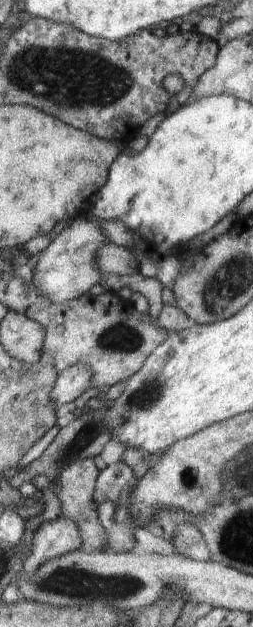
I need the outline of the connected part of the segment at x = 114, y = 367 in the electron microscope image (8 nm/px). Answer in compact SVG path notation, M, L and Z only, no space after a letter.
M35 291L25 314L43 325L42 355L49 353L54 357L58 373L74 364L89 365L95 387L106 391L133 376L168 335L164 328L154 325L149 313L137 312L132 303L125 302L114 291L95 297L86 293L64 303L47 300Z

